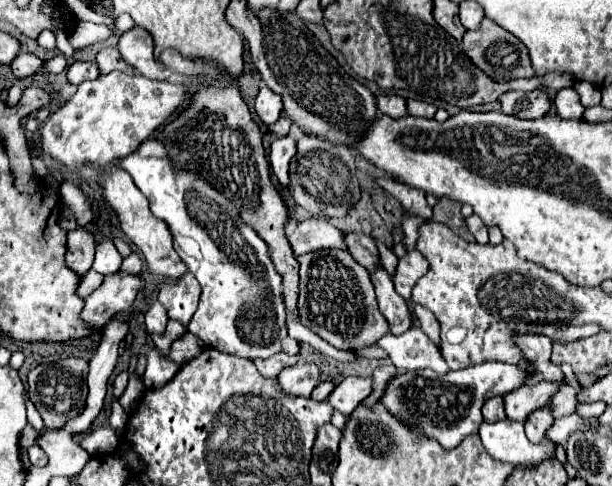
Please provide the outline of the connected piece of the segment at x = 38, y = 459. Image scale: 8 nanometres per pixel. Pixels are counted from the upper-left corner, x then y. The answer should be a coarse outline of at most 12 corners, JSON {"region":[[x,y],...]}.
{"region":[[39,446],[29,448],[29,462],[45,466],[47,454]]}

